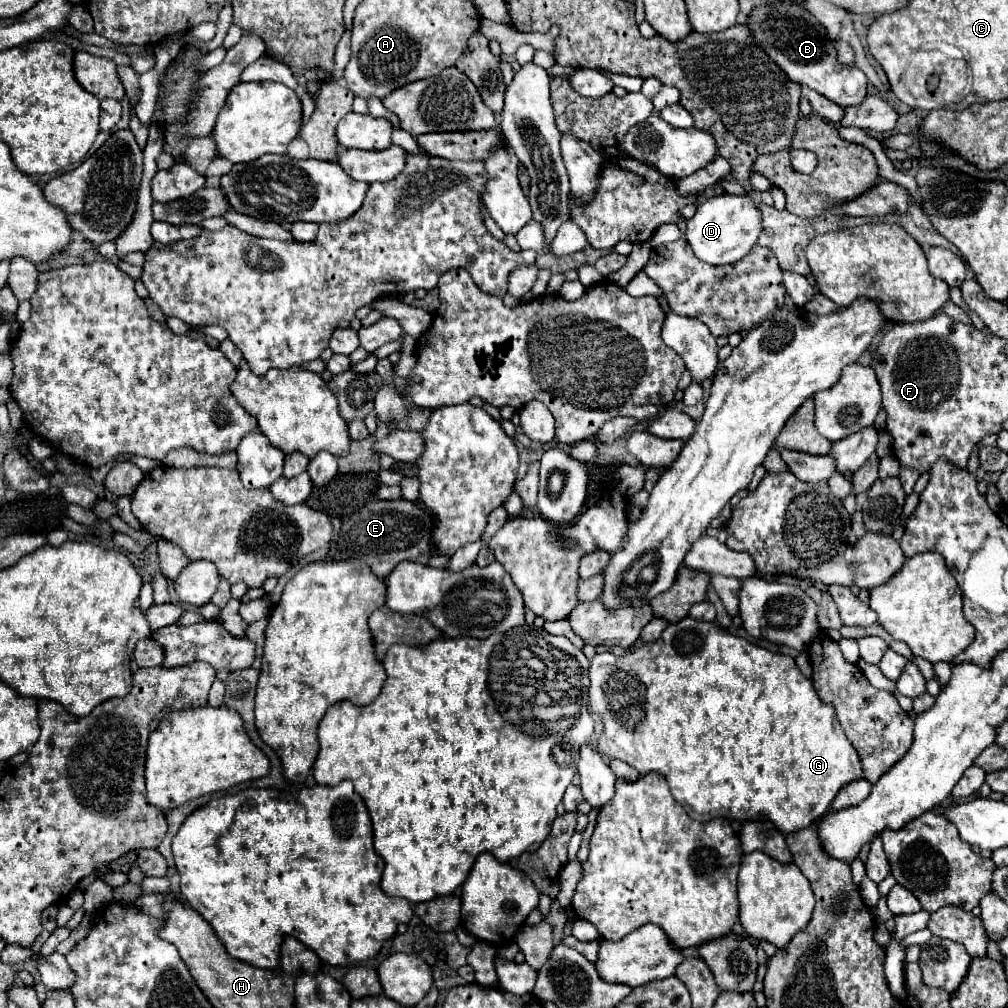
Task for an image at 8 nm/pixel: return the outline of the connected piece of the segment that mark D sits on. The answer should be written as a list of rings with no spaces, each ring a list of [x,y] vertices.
[[[718,194],[704,200],[696,214],[686,224],[684,238],[694,248],[694,254],[708,264],[732,264],[748,254],[748,250],[756,244],[762,234],[762,212],[754,204],[754,200],[746,196],[734,194]]]

